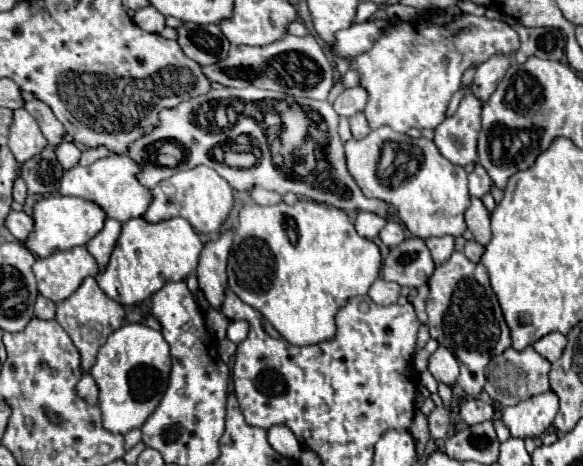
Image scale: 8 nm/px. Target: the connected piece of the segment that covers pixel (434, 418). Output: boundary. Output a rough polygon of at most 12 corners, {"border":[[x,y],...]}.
{"border":[[435,408],[429,414],[429,432],[441,440],[449,432],[449,412]]}

